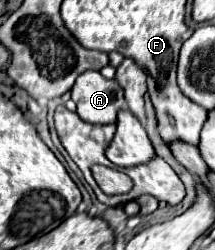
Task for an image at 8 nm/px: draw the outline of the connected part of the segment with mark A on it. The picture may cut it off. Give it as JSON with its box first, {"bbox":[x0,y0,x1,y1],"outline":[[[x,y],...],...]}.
{"bbox":[71,71,127,125],"outline":[[[99,71],[81,73],[71,89],[71,99],[77,103],[77,115],[91,125],[115,123],[117,113],[127,109],[119,83],[105,79]]]}

